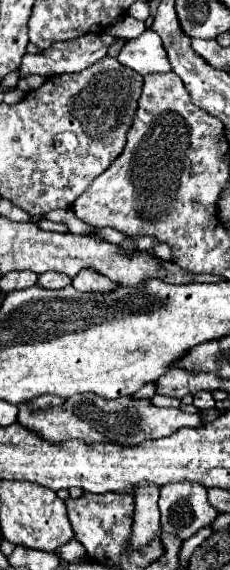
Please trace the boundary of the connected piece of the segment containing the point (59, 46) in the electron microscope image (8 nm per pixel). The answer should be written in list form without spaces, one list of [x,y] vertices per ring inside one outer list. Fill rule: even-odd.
[[[86,34],[82,38],[54,42],[50,48],[40,50],[38,54],[26,54],[22,58],[20,74],[40,74],[40,76],[54,76],[54,74],[74,74],[82,72],[84,68],[92,66],[94,62],[106,56],[106,46],[110,46],[112,36],[108,34]]]

